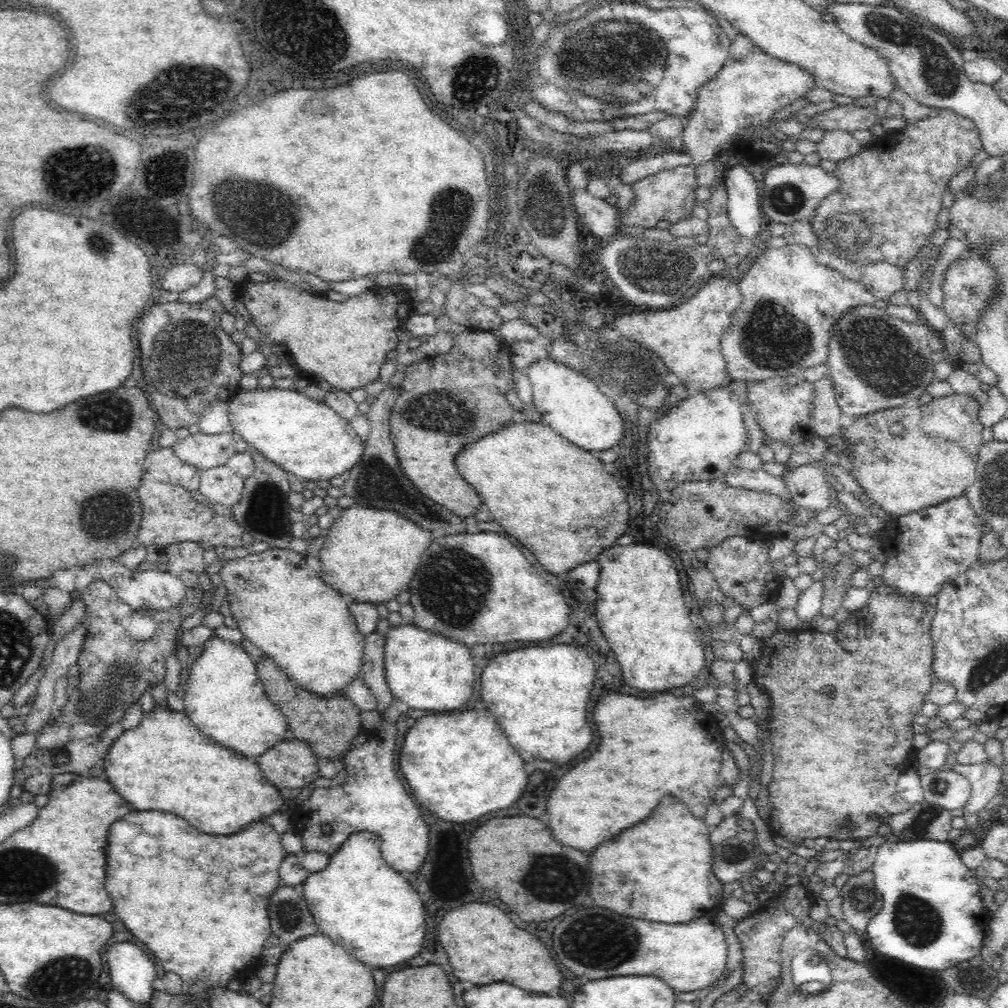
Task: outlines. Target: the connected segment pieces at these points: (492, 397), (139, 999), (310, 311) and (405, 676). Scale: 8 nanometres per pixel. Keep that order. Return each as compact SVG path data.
M468 328L455 336L450 364L456 368L448 368L448 360L444 364L434 360L422 361L407 366L403 383L395 405L392 407L390 422L390 438L396 449L396 457L406 477L418 487L424 496L442 504L444 508L461 517L473 516L474 512L483 506L478 493L460 476L454 466L456 456L474 440L513 424L513 407L506 399L506 392L514 388L512 377L513 362L511 349L502 342L492 331L481 331Z
M118 942L114 946L108 946L106 956L108 956L113 988L122 992L128 1000L132 1000L136 1004L149 1004L150 996L154 994L155 990L152 982L157 978L156 963L146 954L142 954L142 950L138 946L134 946L132 942Z
M247 279L236 284L235 296L246 305L262 337L272 339L276 345L285 346L288 355L296 360L300 372L320 374L332 387L345 391L365 388L366 384L378 379L380 366L388 361L386 354L393 349L401 349L396 332L403 327L404 322L398 319L396 313L400 305L407 303L407 294L396 286L373 287L364 294L347 298L344 302L334 302L321 294L309 293L296 284L281 279L260 283Z
M414 624L390 626L384 635L385 675L394 698L414 710L450 712L472 696L474 664L468 646Z

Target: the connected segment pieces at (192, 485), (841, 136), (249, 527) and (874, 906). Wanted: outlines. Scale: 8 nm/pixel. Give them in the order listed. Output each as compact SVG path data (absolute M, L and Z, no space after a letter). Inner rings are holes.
M159 447L151 455L151 459L146 460L146 472L156 481L178 485L190 492L199 488L200 470L180 460L172 447Z
M840 129L826 131L820 142L817 143L817 152L820 158L838 162L856 156L862 149L858 139L852 137L851 132Z
M250 447L248 451L254 459L255 471L244 479L240 502L232 506L230 518L236 521L255 541L264 540L272 548L288 549L290 540L293 539L290 531L293 522L288 519L288 513L291 511L288 502L291 476L278 464L266 459L260 452Z
M872 870L853 873L839 893L843 918L856 932L866 931L870 918L883 908L883 899L877 893Z

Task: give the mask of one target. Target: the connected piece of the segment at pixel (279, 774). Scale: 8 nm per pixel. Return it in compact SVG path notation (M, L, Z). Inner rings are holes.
M287 737L254 759L264 777L287 792L303 789L319 777L318 757L307 742Z

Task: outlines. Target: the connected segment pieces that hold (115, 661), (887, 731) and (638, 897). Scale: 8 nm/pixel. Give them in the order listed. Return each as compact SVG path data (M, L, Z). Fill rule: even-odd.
M186 540L169 544L163 548L168 557L167 569L169 574L177 576L186 587L186 595L175 606L160 610L148 609L156 624L154 634L146 640L132 640L126 632L110 632L112 624L118 616L130 616L130 612L146 614L146 609L132 609L128 606L106 581L98 578L92 580L86 588L80 590L80 598L86 604L85 615L82 618L86 625L86 640L80 648L77 664L79 666L79 685L71 690L67 703L61 708L60 714L53 723L46 723L36 733L35 748L28 758L24 759L22 770L26 777L25 791L38 794L51 792L52 780L60 774L78 774L89 777L90 769L99 767L102 760L94 755L100 734L114 722L124 718L124 712L140 700L144 692L150 692L158 682L166 676L166 660L174 654L174 644L180 632L180 626L185 618L192 616L204 598L204 591L198 584L198 575L205 569L205 544ZM68 750L70 762L65 766L56 765L54 752Z
M881 585L870 594L866 604L856 612L860 630L860 650L856 653L849 653L842 650L841 644L836 641L833 634L826 630L802 630L785 635L782 632L770 636L770 640L762 640L762 652L754 656L752 669L754 669L753 682L757 684L762 692L768 694L771 712L765 720L768 730L768 738L772 743L772 752L774 752L774 774L772 782L768 786L768 800L771 806L770 811L770 830L773 834L785 838L788 842L796 846L802 845L806 838L826 837L839 841L851 840L859 842L867 839L874 834L878 836L887 836L891 833L889 826L889 817L901 814L911 808L911 804L900 797L897 790L897 781L899 776L918 765L915 754L918 751L914 748L914 733L910 729L910 724L920 717L920 706L927 700L931 685L934 682L932 676L932 660L934 660L934 641L930 640L930 626L935 616L935 606L929 602L908 600L904 595L899 595L891 586ZM824 687L833 690L832 694L826 694Z
M676 798L660 800L644 822L590 852L590 898L616 914L664 924L682 924L718 908L723 883L713 873L710 829Z

